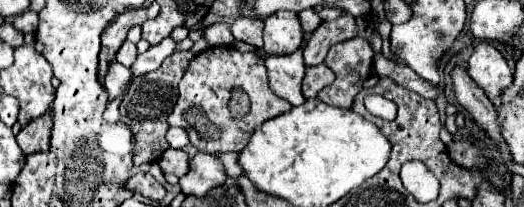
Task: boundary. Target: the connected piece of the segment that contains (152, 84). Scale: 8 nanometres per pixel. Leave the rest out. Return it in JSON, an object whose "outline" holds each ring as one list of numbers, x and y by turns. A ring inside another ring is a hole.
{"outline":[[177,51,171,57,167,57,157,71,135,77,131,81,131,85,127,87,127,93,121,101,121,121,125,121,133,131,133,139,135,139,133,163,135,165,159,161,163,151,169,147,169,143,165,139,167,129,169,129,167,117,171,115,171,111,177,103,177,97,179,97,177,85,181,81,181,75,185,73,185,69,193,57,195,57,193,51]]}

